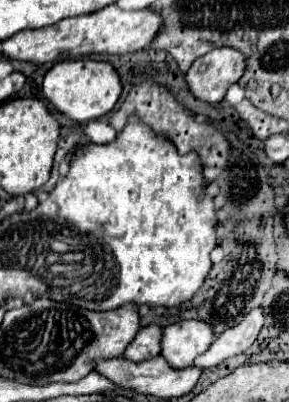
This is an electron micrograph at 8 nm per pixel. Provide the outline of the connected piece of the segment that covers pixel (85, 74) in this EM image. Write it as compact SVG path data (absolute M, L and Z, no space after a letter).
M80 59L80 61L54 63L52 69L44 75L42 89L44 89L44 97L60 113L68 115L72 121L86 123L90 119L98 119L114 109L114 105L122 93L122 81L110 63Z

